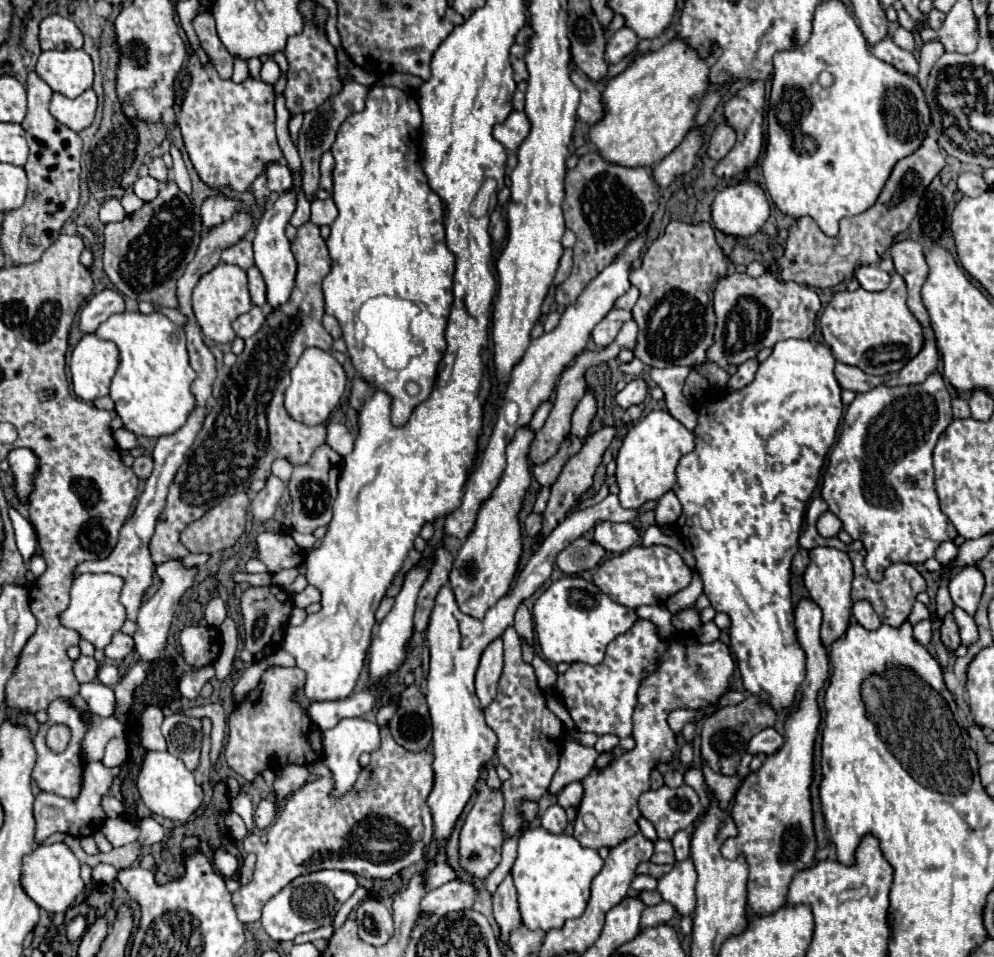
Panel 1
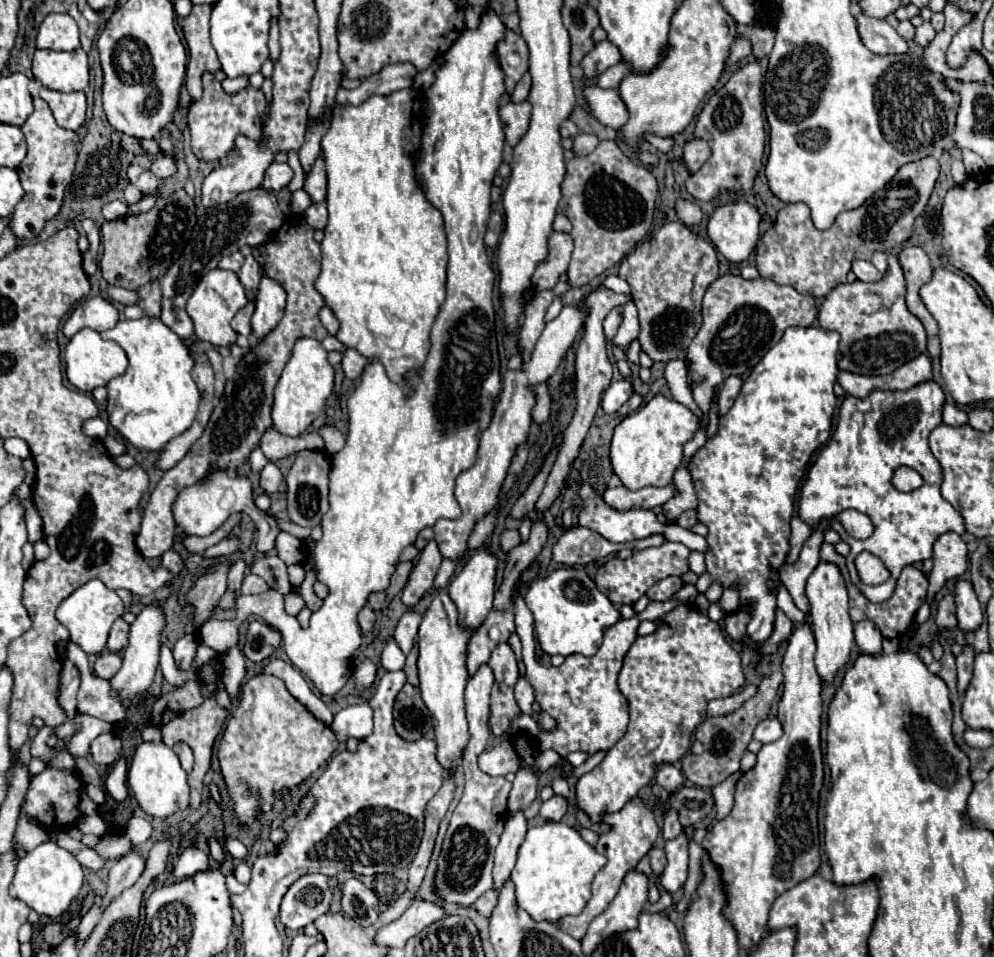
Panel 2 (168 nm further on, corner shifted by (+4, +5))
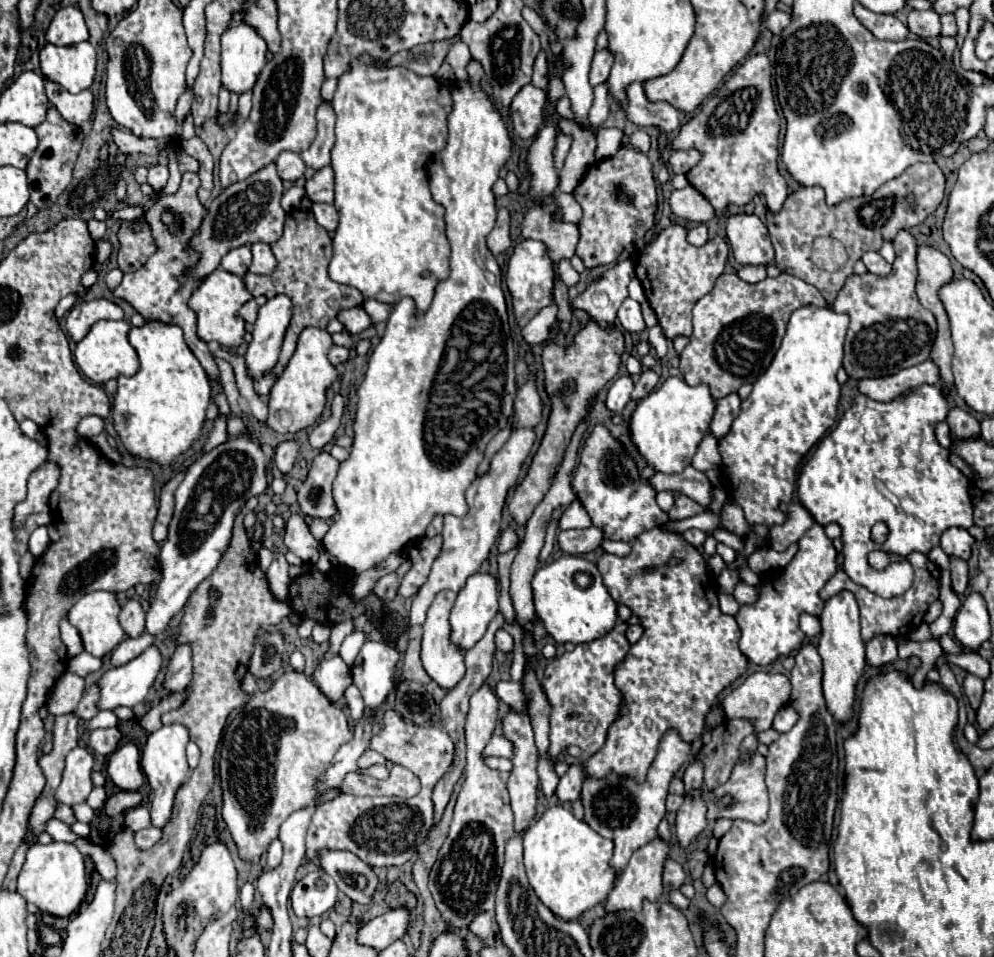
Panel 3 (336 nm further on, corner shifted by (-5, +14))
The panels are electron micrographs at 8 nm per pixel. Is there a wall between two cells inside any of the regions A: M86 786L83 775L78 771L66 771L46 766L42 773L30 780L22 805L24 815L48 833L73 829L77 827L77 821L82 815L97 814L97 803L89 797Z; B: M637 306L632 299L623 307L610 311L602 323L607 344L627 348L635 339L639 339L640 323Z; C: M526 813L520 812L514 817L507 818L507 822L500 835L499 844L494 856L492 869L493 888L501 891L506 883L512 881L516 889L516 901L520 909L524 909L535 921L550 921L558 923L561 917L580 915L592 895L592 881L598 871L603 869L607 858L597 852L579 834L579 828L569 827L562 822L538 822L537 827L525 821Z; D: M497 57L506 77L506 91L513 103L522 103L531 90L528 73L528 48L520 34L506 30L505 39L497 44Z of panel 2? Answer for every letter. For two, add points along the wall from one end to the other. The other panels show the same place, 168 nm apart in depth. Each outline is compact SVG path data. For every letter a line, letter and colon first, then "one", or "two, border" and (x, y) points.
A: one
B: two, border (622, 307), (622, 319), (618, 328), (615, 334), (607, 340)
C: two, border (529, 824), (524, 839), (518, 846), (516, 861), (510, 872), (510, 880)
D: two, border (527, 72), (516, 83), (508, 94)

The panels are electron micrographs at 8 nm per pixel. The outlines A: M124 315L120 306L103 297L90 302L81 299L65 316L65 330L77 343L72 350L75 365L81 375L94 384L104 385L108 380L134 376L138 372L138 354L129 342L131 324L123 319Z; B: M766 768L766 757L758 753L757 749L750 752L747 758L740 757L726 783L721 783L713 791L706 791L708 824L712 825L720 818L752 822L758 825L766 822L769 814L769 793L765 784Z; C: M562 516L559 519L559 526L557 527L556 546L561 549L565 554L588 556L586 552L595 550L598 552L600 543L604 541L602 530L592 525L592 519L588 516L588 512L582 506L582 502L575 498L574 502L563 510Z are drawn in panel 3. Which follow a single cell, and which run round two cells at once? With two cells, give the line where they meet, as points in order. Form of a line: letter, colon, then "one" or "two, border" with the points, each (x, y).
A: two, border (123, 319), (101, 319), (76, 342)
B: one
C: two, border (592, 526), (582, 529), (570, 528), (558, 531)

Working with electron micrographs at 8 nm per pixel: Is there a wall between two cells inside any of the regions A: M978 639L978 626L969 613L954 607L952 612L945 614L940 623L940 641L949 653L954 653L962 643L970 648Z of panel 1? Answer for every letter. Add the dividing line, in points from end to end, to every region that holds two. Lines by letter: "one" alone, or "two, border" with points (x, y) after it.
A: two, border (952, 612), (958, 627), (961, 643)

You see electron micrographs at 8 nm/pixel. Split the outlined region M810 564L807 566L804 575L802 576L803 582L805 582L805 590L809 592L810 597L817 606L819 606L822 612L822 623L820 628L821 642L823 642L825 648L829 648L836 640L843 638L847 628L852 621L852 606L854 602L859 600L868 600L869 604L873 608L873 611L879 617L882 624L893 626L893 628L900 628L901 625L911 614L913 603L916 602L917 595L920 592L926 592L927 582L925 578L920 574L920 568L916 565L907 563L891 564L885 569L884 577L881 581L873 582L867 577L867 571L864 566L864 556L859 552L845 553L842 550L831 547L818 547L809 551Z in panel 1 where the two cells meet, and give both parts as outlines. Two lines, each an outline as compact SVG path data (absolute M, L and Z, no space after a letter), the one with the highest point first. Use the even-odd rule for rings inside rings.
M818 547L809 551L810 564L802 576L805 590L822 612L820 628L821 642L829 648L836 640L843 638L852 621L851 591L854 579L854 569L848 553L831 547Z
M851 551L848 555L854 569L851 591L852 602L868 600L882 624L893 626L893 628L900 628L910 616L909 614L911 614L911 609L913 608L913 603L916 602L917 595L920 592L926 592L927 582L920 574L919 566L907 563L891 564L891 566L885 569L884 577L882 577L881 581L873 582L873 580L867 577L864 556L856 551Z

